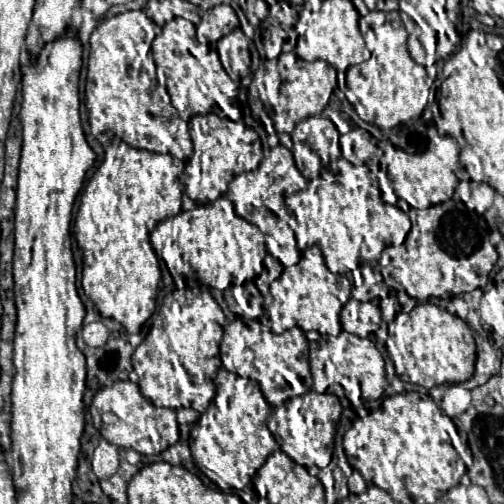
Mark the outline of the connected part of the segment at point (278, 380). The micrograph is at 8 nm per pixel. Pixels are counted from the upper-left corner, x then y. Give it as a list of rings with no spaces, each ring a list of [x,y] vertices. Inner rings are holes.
[[[238,318],[224,328],[224,338],[219,348],[222,366],[242,378],[256,380],[270,406],[282,406],[288,398],[302,396],[312,390],[308,340],[300,328],[274,334],[258,322],[244,322]]]

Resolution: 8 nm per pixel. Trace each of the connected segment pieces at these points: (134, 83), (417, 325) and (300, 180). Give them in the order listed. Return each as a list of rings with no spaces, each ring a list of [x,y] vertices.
[[[142,10],[112,16],[92,32],[86,76],[88,118],[92,134],[100,144],[118,136],[132,148],[172,154],[186,162],[192,156],[188,124],[178,116],[166,88],[160,87],[156,79],[151,44],[160,32],[161,28]]]
[[[430,302],[418,304],[412,312],[397,313],[388,324],[386,350],[392,358],[398,378],[424,388],[434,388],[440,384],[460,384],[474,374],[476,344],[470,326],[462,318]]]
[[[275,146],[266,153],[256,170],[244,172],[228,184],[226,196],[232,200],[236,214],[260,228],[260,232],[265,235],[268,253],[278,259],[284,267],[297,264],[301,256],[295,234],[288,226],[289,214],[285,205],[285,198],[293,193],[305,190],[308,187],[308,182],[304,176],[298,174],[298,170],[294,166],[292,152],[284,146]]]

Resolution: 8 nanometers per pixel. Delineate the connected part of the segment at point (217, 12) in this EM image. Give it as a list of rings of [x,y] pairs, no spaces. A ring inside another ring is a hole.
[[[226,4],[214,6],[208,12],[204,12],[202,22],[196,26],[198,36],[200,36],[198,40],[200,42],[204,40],[208,46],[216,46],[216,42],[222,36],[230,34],[236,28],[238,28],[238,16],[232,10],[232,6],[226,6]]]

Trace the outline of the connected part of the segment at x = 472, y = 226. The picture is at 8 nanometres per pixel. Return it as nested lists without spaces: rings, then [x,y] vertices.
[[[452,200],[422,210],[411,208],[408,216],[412,226],[403,243],[405,249],[386,247],[378,261],[383,280],[390,289],[404,291],[418,302],[424,302],[428,298],[452,298],[472,292],[489,282],[498,254],[486,238],[486,226],[482,236],[478,224],[466,212],[460,212]]]

